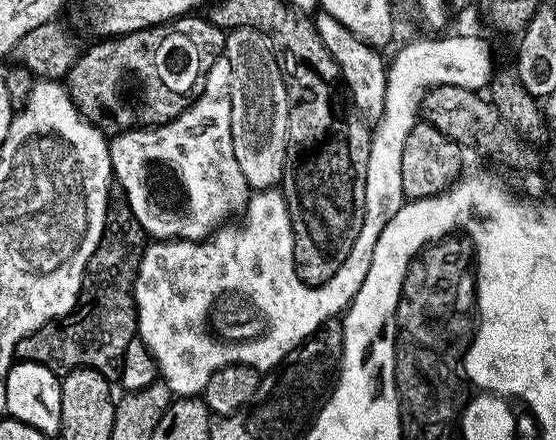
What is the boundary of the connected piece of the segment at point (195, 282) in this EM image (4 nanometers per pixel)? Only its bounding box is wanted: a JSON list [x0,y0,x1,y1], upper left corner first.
[132,35,494,397]

